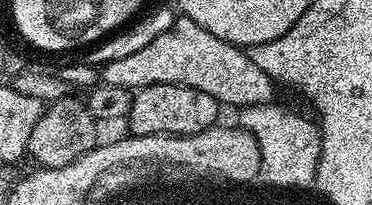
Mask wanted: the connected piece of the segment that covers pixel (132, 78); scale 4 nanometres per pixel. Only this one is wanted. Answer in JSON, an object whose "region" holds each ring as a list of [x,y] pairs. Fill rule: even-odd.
{"region":[[[187,16],[177,17],[173,31],[162,33],[158,38],[154,38],[141,50],[134,52],[124,58],[107,62],[101,71],[103,83],[110,86],[120,86],[131,92],[147,88],[150,85],[178,84],[192,86],[193,89],[202,90],[206,94],[211,94],[220,104],[230,105],[232,108],[246,107],[248,105],[262,105],[271,103],[274,99],[274,81],[268,74],[261,70],[260,66],[253,62],[249,53],[238,45],[228,43],[224,39],[217,38],[208,30]]]}

